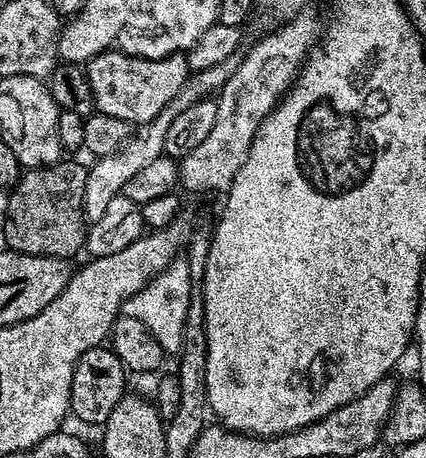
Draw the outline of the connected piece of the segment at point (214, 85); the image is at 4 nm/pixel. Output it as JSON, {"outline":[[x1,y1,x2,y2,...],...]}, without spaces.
{"outline":[[237,58,226,59,220,65,212,65,212,69,207,71,193,72,174,100,152,121,141,124,137,128,136,134,127,141,125,147,118,150,115,155,101,156,95,162,98,164,87,170,86,184,84,185,84,213,87,220,93,221,103,216,108,209,108,204,122,194,124,185,128,185,128,181,132,181,132,177,136,177,136,173,140,173,140,169,152,165,152,161,163,158,168,137,168,125,172,125,172,121,176,121,176,117,180,113,184,113,184,109,188,109,188,105,213,96,221,89,228,81,228,77,232,77,232,73,238,67,238,62]]}

